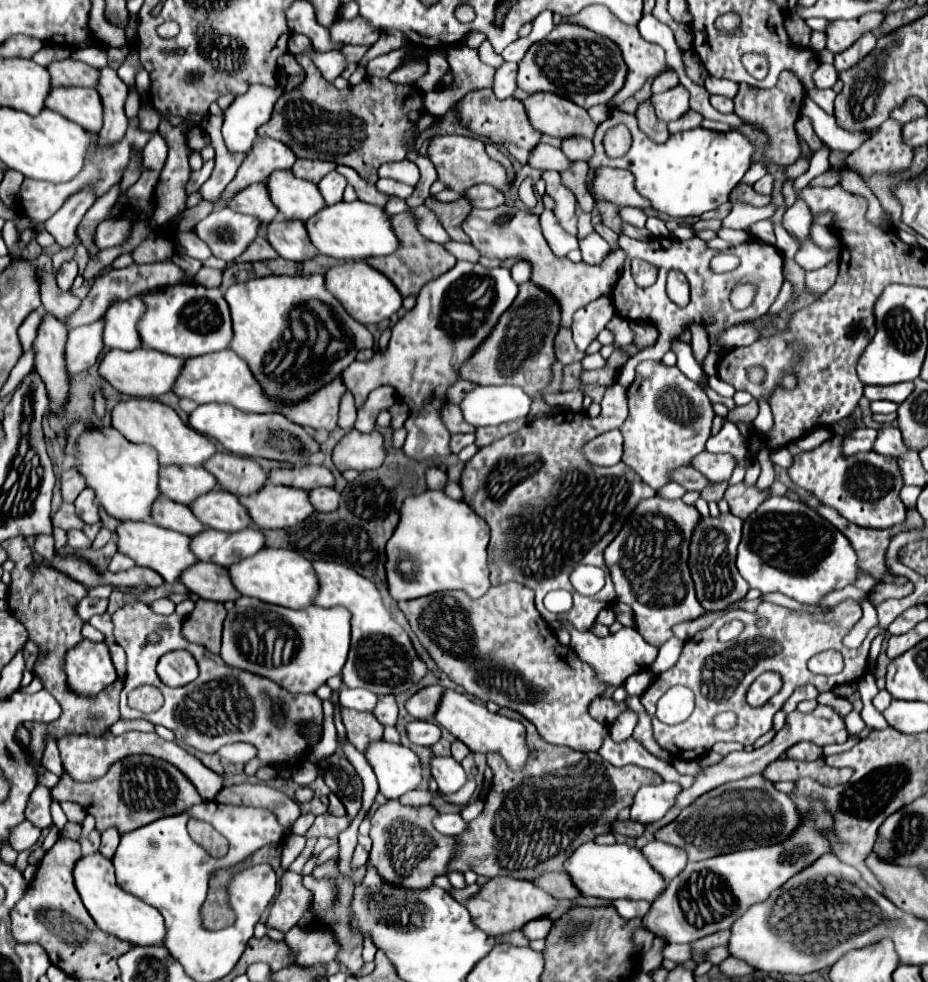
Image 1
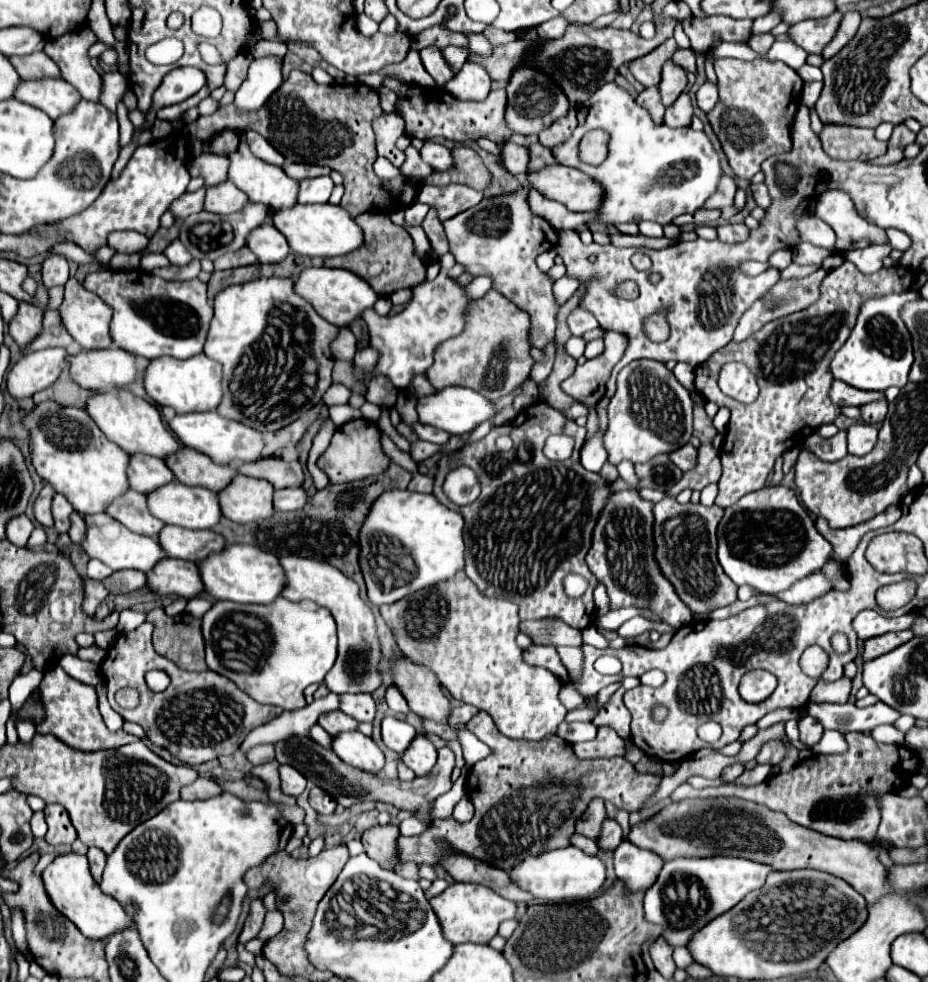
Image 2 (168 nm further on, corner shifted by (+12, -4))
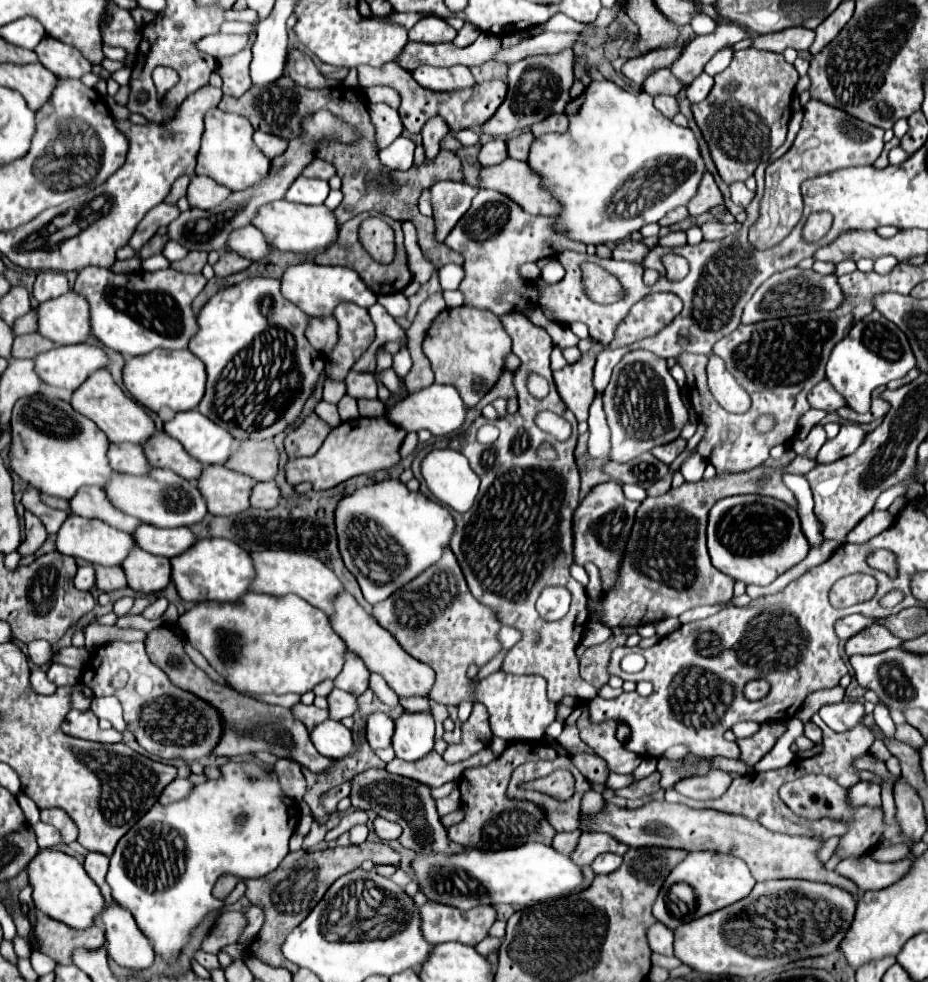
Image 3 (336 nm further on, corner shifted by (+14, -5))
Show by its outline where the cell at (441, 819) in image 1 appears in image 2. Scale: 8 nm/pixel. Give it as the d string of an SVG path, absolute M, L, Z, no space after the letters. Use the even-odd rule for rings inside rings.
M409 817L409 819L405 819L405 821L399 823L399 831L401 831L401 835L405 835L405 837L419 835L419 833L425 831L425 823L421 823L421 821L415 819L415 817Z

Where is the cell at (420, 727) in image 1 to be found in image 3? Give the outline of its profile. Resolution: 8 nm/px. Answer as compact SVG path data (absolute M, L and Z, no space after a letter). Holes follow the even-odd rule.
M375 712L367 720L367 740L373 750L389 748L395 732L395 722L383 712Z

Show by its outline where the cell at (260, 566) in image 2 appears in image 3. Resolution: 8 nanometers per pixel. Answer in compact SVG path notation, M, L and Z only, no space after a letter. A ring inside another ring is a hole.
M201 538L193 548L189 548L189 552L175 556L171 564L173 584L177 586L179 596L191 602L237 602L249 592L249 586L255 580L255 564L251 554L225 538Z

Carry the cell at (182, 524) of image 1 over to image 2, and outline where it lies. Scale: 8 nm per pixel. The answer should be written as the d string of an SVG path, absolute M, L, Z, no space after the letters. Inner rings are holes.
M129 491L129 495L121 495L119 499L115 499L115 503L111 503L111 507L107 507L105 513L121 521L127 529L149 537L157 537L157 533L163 527L163 521L155 519L147 511L145 495L137 491Z

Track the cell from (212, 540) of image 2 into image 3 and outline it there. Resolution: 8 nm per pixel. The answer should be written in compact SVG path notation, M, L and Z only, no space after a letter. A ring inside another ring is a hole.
M141 524L141 528L137 528L137 534L133 534L133 538L137 540L139 548L167 558L187 552L197 542L195 534L185 526L169 530L151 524Z

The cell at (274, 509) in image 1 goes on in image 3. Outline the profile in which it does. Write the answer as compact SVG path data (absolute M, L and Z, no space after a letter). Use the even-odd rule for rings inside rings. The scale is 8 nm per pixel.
M213 464L213 466L205 466L205 476L201 476L199 480L199 492L205 496L205 502L211 514L231 516L251 508L251 490L255 484L257 482L245 474L237 474L221 464Z

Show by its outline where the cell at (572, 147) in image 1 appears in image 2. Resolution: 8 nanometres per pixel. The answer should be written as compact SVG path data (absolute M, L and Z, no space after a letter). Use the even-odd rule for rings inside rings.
M571 109L563 119L557 119L551 127L547 127L547 131L541 131L539 141L551 149L559 145L561 141L565 141L567 137L571 137L575 127L577 127L577 119L575 119L575 111Z

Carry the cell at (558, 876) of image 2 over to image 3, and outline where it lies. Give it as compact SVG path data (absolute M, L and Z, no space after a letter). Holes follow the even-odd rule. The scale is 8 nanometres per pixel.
M523 844L521 848L509 848L501 852L477 852L465 850L461 856L421 856L417 854L413 862L413 878L419 882L421 890L429 900L439 900L441 904L453 904L455 908L473 908L477 904L513 904L513 906L531 906L545 900L561 898L577 890L583 882L583 870L567 854L557 852L545 844Z

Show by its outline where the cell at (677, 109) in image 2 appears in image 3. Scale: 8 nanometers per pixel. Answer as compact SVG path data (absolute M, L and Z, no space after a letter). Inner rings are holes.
M657 96L657 98L655 98L655 108L657 108L663 116L667 116L669 120L671 120L675 114L679 114L679 104L677 104L677 100L675 100L673 96Z

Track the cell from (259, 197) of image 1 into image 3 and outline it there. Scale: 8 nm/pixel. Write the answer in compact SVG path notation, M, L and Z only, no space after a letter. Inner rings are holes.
M195 176L189 184L187 190L187 200L191 204L191 208L199 208L199 210L211 210L217 204L225 202L229 198L231 190L217 184L215 180L207 178L207 176Z

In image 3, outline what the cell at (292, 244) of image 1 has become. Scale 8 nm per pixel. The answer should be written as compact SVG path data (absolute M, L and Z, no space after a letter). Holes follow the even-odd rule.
M245 226L233 232L233 236L229 236L229 248L249 260L263 260L271 252L265 234L253 226Z

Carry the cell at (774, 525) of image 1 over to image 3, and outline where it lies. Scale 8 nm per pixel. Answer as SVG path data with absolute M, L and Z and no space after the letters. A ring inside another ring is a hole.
M759 494L729 496L709 512L707 548L717 570L745 584L771 584L779 574L799 564L811 550L797 516L789 504Z

